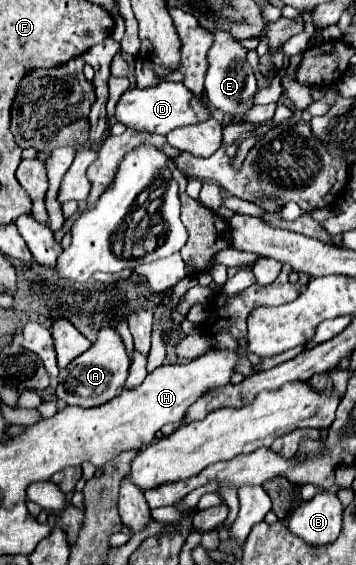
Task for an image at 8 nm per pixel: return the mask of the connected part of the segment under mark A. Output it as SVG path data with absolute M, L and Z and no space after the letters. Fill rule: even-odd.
M102 327L94 345L82 355L78 355L64 371L60 371L56 395L66 405L80 405L80 407L102 405L122 391L124 381L128 377L128 367L130 367L130 357L124 349L122 337L116 333L116 329Z

